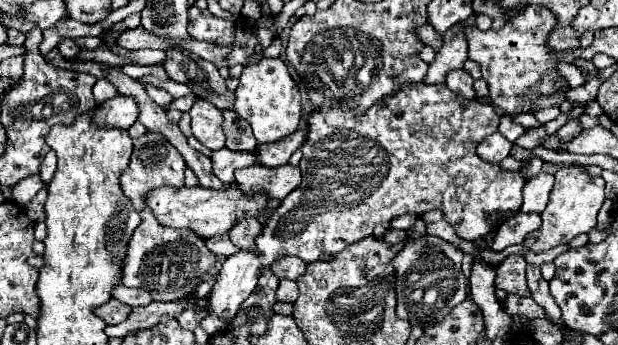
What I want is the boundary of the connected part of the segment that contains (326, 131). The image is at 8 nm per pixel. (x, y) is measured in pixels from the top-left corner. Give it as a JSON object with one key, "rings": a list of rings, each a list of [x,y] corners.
{"rings":[[[415,84],[403,86],[399,94],[385,98],[383,102],[371,106],[367,114],[351,114],[351,110],[317,110],[309,116],[309,134],[301,152],[301,174],[303,180],[293,190],[279,208],[271,214],[263,232],[257,238],[257,250],[261,256],[253,252],[237,252],[223,262],[223,268],[213,284],[213,290],[207,296],[205,306],[195,306],[197,310],[205,310],[209,316],[215,316],[223,322],[229,322],[243,300],[255,290],[261,268],[271,266],[281,256],[299,256],[303,262],[315,262],[321,254],[331,252],[337,254],[347,246],[371,236],[375,226],[391,228],[391,220],[403,214],[425,214],[433,208],[445,214],[445,220],[455,228],[455,232],[463,240],[477,240],[489,234],[495,228],[499,212],[519,210],[523,202],[523,176],[517,172],[501,170],[499,164],[491,166],[483,162],[475,154],[475,146],[497,132],[499,116],[493,106],[483,104],[479,100],[467,100],[451,90],[445,84]]]}

